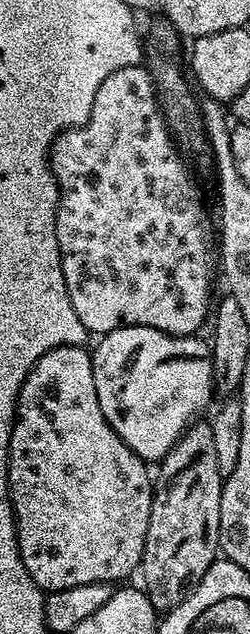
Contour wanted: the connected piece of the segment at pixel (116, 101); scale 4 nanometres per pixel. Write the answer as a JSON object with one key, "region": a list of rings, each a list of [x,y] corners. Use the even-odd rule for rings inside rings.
{"region":[[[144,66],[124,67],[123,69],[115,69],[115,73],[111,73],[111,77],[107,77],[103,81],[103,85],[99,85],[99,93],[95,93],[95,105],[91,105],[91,117],[81,127],[72,127],[70,131],[62,131],[56,139],[53,140],[53,147],[49,150],[49,168],[53,171],[53,176],[57,182],[57,192],[61,194],[57,202],[57,220],[55,221],[55,233],[59,241],[59,253],[61,254],[61,264],[63,265],[63,277],[67,281],[67,293],[71,297],[71,306],[75,308],[75,314],[79,317],[79,321],[83,321],[86,332],[92,333],[94,336],[100,337],[106,335],[109,331],[114,331],[120,327],[150,327],[151,329],[159,329],[168,335],[197,335],[200,327],[206,326],[207,318],[211,313],[211,299],[209,303],[209,290],[213,287],[213,267],[215,271],[215,255],[209,252],[209,219],[205,216],[205,207],[201,204],[201,195],[197,192],[197,187],[193,184],[193,179],[189,176],[189,167],[183,160],[177,156],[178,148],[175,146],[175,140],[169,134],[169,126],[165,123],[165,116],[161,114],[161,104],[157,97],[157,89],[153,82],[153,76]]]}

